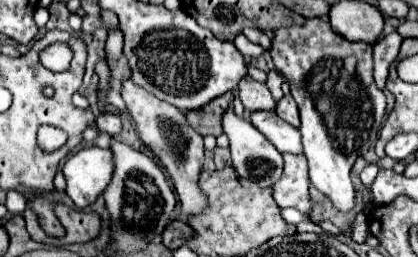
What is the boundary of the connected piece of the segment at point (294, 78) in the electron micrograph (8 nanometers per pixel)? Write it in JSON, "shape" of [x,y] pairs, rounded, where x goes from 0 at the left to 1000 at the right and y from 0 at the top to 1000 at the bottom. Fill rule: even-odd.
{"shape":[[[737,74],[727,105],[699,97],[660,113],[656,136],[646,206],[660,276],[670,276],[694,323],[699,377],[713,393],[722,463],[718,518],[742,650],[742,704],[809,821],[837,829],[852,767],[837,658],[847,626],[900,556],[923,447],[923,370],[895,315],[890,175],[828,160],[794,121],[785,82],[770,74]],[[828,222],[852,230],[852,307],[804,300],[804,276],[813,276]]]}

